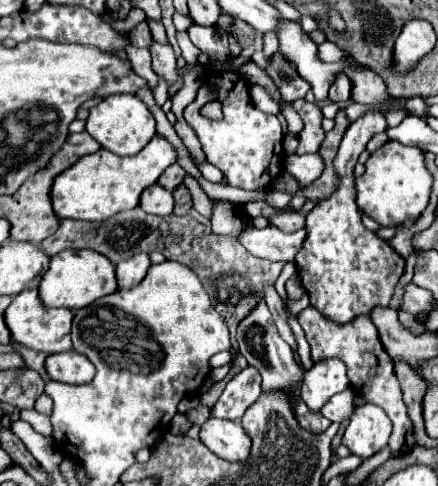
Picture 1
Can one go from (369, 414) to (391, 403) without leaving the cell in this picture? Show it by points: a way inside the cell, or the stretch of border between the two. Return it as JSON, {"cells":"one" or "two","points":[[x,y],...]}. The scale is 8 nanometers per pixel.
{"cells":"two","points":[[366,403],[378,405],[378,407],[384,409],[384,411],[388,414],[390,421],[392,421],[393,431],[392,436],[390,437],[389,447]]}

